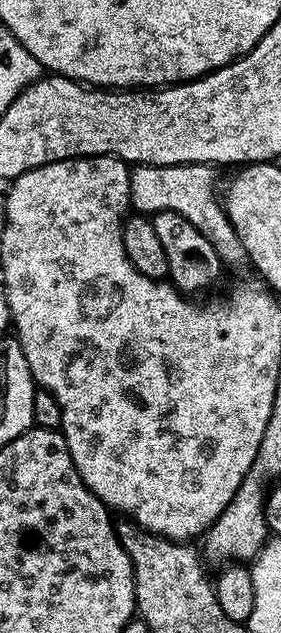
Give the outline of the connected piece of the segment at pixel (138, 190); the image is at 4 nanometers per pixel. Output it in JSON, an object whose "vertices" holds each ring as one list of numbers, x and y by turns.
{"vertices":[[137,165,131,166,132,174,128,177,128,201,133,205,135,212,140,215,151,215,170,211,174,215,182,215,186,223,194,223,202,235,206,235,206,243,214,247,214,251,220,256,225,266,245,264,248,261,246,247,242,247,242,239,238,239,238,231,230,223,230,219,224,210,224,202,221,194,216,193,217,170,211,165]]}

